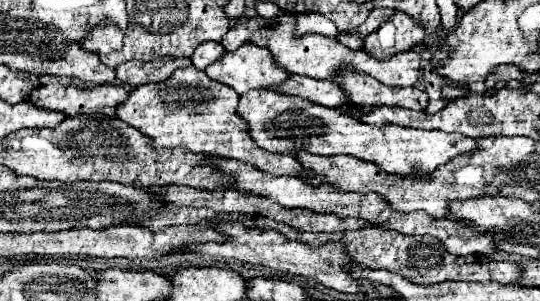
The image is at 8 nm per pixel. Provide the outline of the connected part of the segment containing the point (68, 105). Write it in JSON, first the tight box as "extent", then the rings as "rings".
{"extent":[29,82,127,116],"rings":[[[47,82],[37,86],[29,94],[29,102],[37,108],[63,112],[67,116],[77,114],[107,114],[113,116],[115,108],[127,98],[127,90],[121,86],[95,86],[95,88],[77,88],[67,82]]]}

